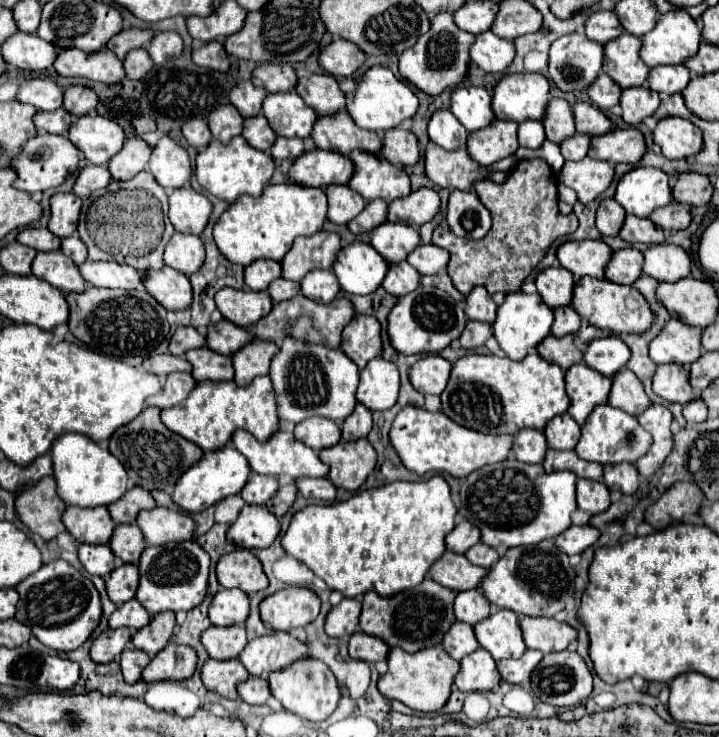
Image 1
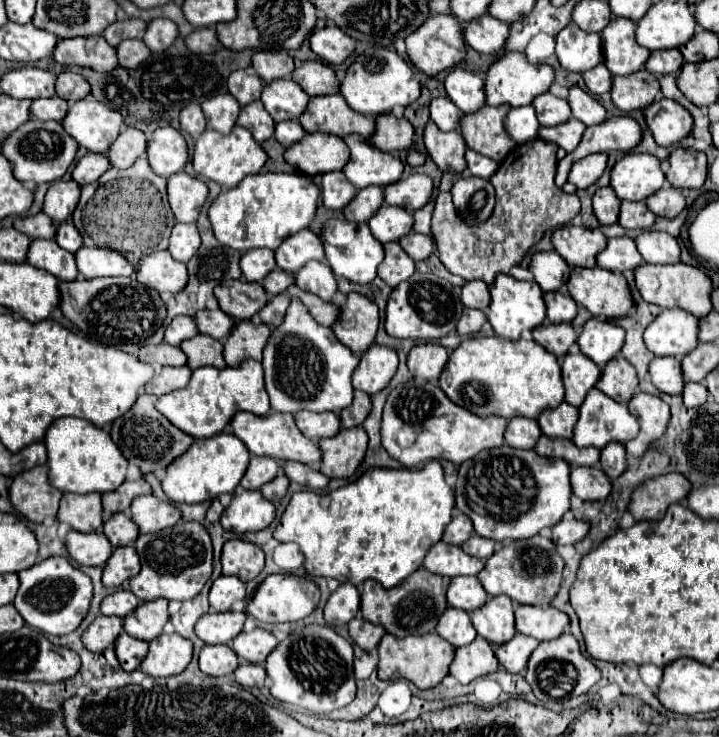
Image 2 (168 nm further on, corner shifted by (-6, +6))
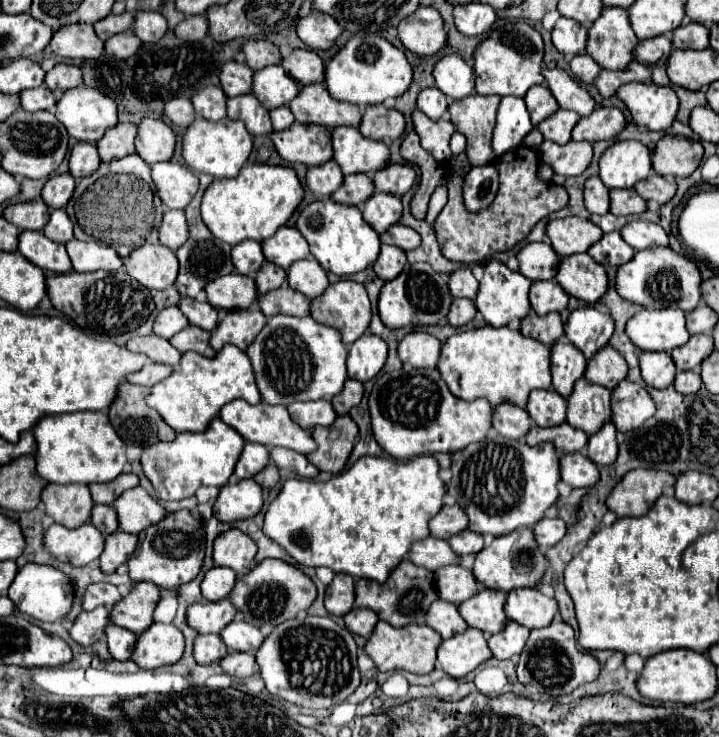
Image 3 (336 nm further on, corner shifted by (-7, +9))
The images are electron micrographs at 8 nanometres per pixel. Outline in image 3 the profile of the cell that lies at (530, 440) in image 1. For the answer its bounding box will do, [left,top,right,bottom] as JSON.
[492,404,532,440]

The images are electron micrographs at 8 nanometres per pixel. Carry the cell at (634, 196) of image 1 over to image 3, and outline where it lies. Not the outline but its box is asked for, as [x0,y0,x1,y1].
[600,140,654,190]

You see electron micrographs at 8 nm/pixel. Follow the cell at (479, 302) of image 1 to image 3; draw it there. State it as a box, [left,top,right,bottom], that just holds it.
[450,268,478,300]

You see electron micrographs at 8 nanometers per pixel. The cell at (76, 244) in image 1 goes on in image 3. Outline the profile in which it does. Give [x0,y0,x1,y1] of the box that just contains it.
[44,210,74,244]

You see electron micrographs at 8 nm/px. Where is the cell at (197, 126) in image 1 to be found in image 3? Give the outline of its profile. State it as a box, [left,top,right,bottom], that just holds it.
[164,98,196,128]

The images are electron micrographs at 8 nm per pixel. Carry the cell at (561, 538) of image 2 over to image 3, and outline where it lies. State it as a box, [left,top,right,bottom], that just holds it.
[534,518,566,548]

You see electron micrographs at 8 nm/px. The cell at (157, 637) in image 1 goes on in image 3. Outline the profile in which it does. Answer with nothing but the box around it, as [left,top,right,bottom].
[110,584,160,634]

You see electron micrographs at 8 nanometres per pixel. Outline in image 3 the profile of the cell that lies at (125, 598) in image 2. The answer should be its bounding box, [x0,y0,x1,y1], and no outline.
[84,584,122,610]

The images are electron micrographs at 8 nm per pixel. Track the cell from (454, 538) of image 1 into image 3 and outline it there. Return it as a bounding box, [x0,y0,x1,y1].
[430,506,468,540]

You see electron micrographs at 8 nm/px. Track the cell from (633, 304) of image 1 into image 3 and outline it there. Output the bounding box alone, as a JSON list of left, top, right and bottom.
[556,254,608,304]

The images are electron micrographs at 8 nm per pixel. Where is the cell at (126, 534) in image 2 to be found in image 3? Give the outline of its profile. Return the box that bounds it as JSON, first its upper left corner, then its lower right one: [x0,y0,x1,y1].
[92,504,118,534]

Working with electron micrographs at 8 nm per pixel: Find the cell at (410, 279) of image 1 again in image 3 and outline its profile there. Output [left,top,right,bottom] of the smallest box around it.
[374,244,406,280]

